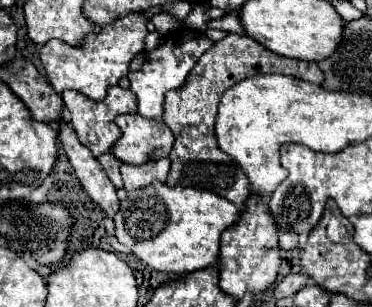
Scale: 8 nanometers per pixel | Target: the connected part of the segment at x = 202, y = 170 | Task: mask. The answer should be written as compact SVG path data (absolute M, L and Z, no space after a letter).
M228 33L222 41L214 43L194 65L188 79L182 87L170 91L166 95L164 103L164 123L170 127L170 131L176 137L174 149L170 153L172 169L168 175L166 185L168 187L194 187L194 189L206 189L220 197L226 197L234 205L246 205L250 197L250 183L246 175L242 173L240 165L222 153L216 145L214 137L214 117L218 109L218 101L226 89L230 89L234 83L252 77L256 73L280 73L280 75L292 75L298 79L304 79L308 83L320 85L324 81L322 71L312 61L298 61L298 59L286 59L282 55L276 55L256 43L248 35L236 35Z

